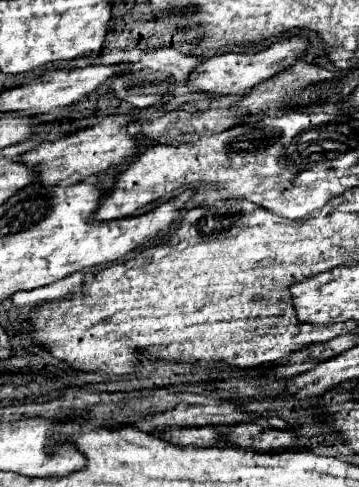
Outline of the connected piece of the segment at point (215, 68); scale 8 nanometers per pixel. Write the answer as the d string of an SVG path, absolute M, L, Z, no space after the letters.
M285 38L271 44L267 50L255 52L255 54L221 54L213 58L205 58L195 66L195 70L189 74L189 86L193 86L197 92L205 94L243 94L245 90L273 78L277 72L289 68L289 64L295 64L299 60L301 52L305 52L307 42L303 38Z

